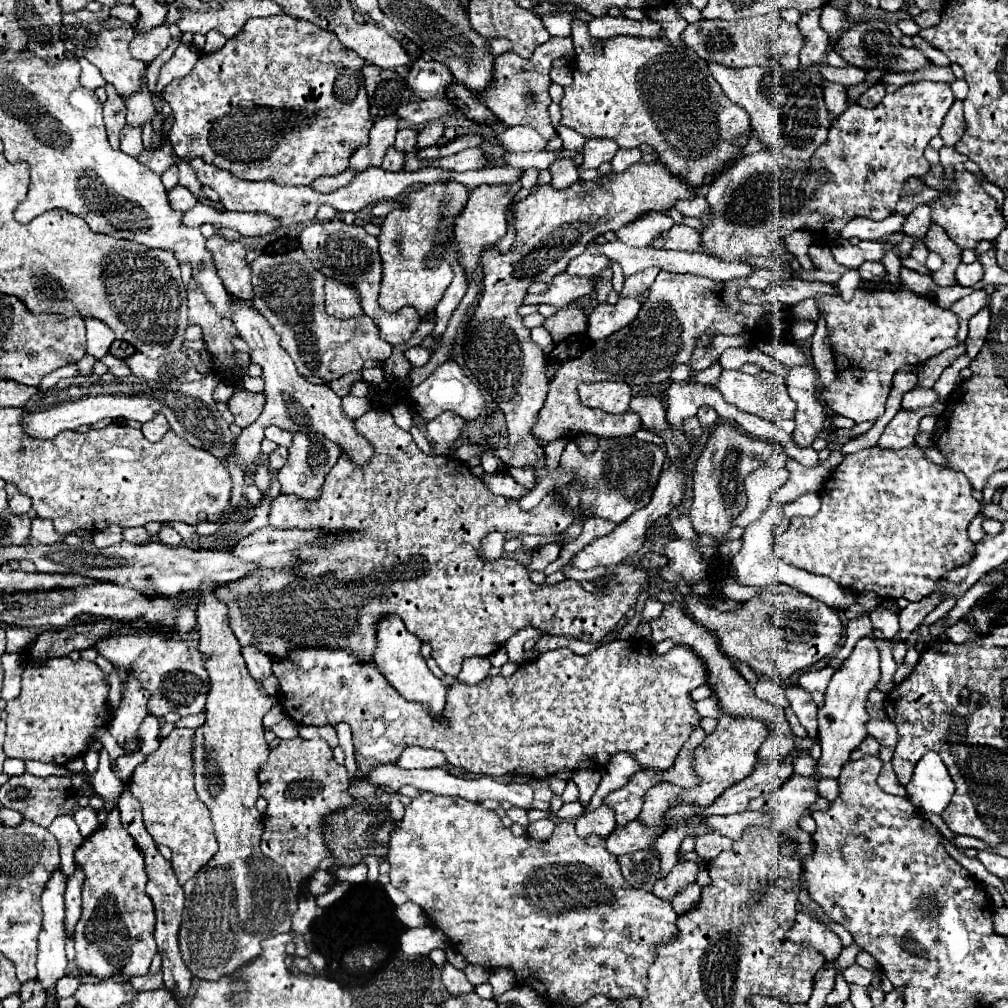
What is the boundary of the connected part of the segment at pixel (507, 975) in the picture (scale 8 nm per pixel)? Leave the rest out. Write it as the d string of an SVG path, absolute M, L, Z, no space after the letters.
M506 968L494 970L494 972L490 974L490 980L488 980L488 982L490 982L492 988L494 988L494 998L502 996L502 994L508 992L510 988L514 988L514 984L516 984L514 972L512 972L512 970L506 970Z

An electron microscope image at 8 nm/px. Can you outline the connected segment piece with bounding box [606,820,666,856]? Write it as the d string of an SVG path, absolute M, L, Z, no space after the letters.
M632 820L626 826L618 826L608 838L606 838L606 846L608 850L612 850L612 854L620 856L620 854L630 854L642 848L650 848L650 838L658 832L662 832L666 828L644 828L640 822Z

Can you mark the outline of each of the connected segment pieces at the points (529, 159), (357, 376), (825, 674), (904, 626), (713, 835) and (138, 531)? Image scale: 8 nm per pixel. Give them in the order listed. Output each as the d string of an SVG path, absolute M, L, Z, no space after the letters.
M548 150L526 152L526 154L508 154L506 152L504 158L514 168L538 168L538 170L544 170L558 158L558 152L548 152Z
M354 372L354 374L350 374L350 376L342 376L342 378L338 378L338 380L332 380L332 382L330 382L330 388L332 388L338 396L344 396L344 394L350 392L352 382L356 382L356 380L362 380L362 372Z
M822 668L822 670L810 670L810 672L804 672L800 678L798 678L798 684L808 690L814 698L814 702L820 706L824 702L824 688L828 686L828 680L832 676L836 668Z
M932 592L930 596L922 598L920 602L910 602L902 612L900 612L900 634L894 640L906 640L918 626L920 622L944 600L940 592Z
M708 832L704 836L696 838L696 852L702 856L702 860L698 862L700 868L708 868L708 862L714 860L722 850L728 850L732 846L732 840L726 838L720 832Z
M124 528L122 536L126 542L132 542L132 544L146 544L152 540L152 536L144 528Z

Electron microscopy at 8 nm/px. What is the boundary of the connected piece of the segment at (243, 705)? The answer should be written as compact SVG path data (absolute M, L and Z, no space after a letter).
M216 586L200 588L200 608L196 612L200 626L200 646L198 650L204 654L204 668L210 676L210 692L206 700L206 722L196 728L194 744L192 744L192 770L198 798L210 808L214 832L218 840L218 852L212 860L200 868L200 872L184 884L186 892L186 908L180 926L180 952L192 976L204 980L218 980L224 974L232 974L238 966L260 954L260 942L268 936L276 936L290 930L290 918L296 912L296 896L288 888L288 876L284 870L272 870L274 864L260 852L260 834L262 834L262 816L256 810L258 794L258 770L260 764L268 760L268 744L264 740L262 716L278 704L276 696L266 696L260 686L248 676L242 648L232 634L226 614L228 608L220 600L212 596Z

